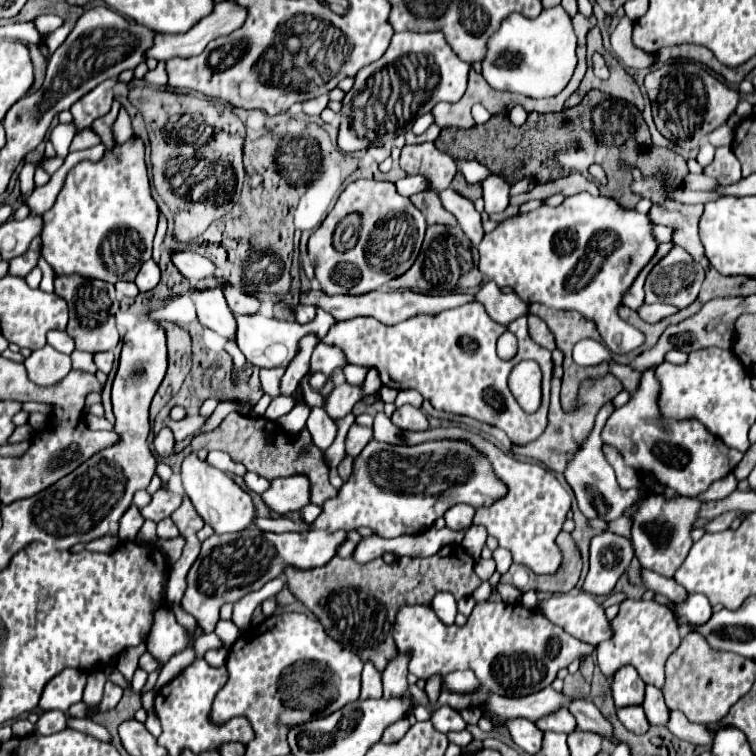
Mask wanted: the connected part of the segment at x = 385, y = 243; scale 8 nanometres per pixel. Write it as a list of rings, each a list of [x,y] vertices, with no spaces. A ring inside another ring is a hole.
[[[359,179],[347,185],[347,189],[339,195],[335,207],[325,217],[325,221],[317,227],[317,231],[309,237],[309,259],[315,267],[315,279],[321,285],[321,291],[327,295],[363,295],[365,291],[381,289],[387,281],[395,279],[409,271],[415,263],[421,243],[425,235],[425,221],[421,211],[409,203],[407,197],[401,197],[395,191],[393,183],[387,181],[367,181]]]

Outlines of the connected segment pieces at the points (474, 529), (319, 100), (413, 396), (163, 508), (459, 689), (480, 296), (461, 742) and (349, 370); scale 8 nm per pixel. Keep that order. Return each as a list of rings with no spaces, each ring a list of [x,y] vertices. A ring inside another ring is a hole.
[[[471,526],[466,531],[462,546],[476,560],[481,556],[481,551],[486,543],[487,536],[485,527]]]
[[[321,95],[321,97],[315,97],[315,99],[309,99],[309,101],[303,103],[303,113],[307,113],[307,115],[319,115],[319,113],[327,107],[327,101],[329,101],[327,95]]]
[[[399,391],[397,397],[395,397],[395,401],[393,401],[395,407],[401,407],[401,405],[421,407],[421,403],[423,403],[423,399],[421,399],[421,395],[417,391]]]
[[[161,487],[159,491],[155,491],[155,493],[151,495],[151,503],[149,503],[147,507],[139,509],[139,511],[141,511],[141,515],[143,515],[145,519],[161,521],[161,519],[169,517],[169,515],[181,505],[181,501],[183,501],[181,495],[171,493],[167,487]]]
[[[453,671],[443,677],[441,691],[443,691],[443,687],[451,693],[475,693],[475,691],[479,691],[481,683],[473,675],[473,671]]]
[[[485,281],[475,299],[485,305],[487,313],[499,321],[499,323],[511,323],[513,319],[527,315],[527,303],[523,303],[517,295],[513,293],[501,293],[501,289],[493,281]]]
[[[466,729],[461,732],[449,732],[447,733],[447,737],[450,742],[453,742],[461,748],[466,747],[473,740],[471,733]]]
[[[345,365],[343,367],[343,373],[345,373],[347,381],[351,381],[353,385],[361,385],[367,371],[369,371],[369,367],[361,367],[361,365]]]

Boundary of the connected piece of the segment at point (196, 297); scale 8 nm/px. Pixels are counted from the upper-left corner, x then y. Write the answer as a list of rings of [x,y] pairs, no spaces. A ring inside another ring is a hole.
[[[189,289],[189,295],[195,303],[197,317],[203,327],[209,327],[223,335],[225,339],[235,339],[235,317],[225,307],[225,297],[219,289]]]

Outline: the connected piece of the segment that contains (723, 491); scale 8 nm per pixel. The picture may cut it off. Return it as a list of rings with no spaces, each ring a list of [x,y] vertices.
[[[733,471],[725,478],[714,482],[707,491],[697,496],[700,501],[710,501],[724,499],[737,489],[738,482],[733,475]]]

